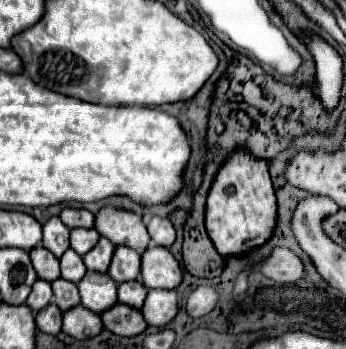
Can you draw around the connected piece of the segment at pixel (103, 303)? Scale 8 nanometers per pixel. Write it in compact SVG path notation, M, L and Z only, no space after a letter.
M87 272L79 284L81 304L95 314L103 314L105 310L119 304L117 298L117 284L109 274Z

